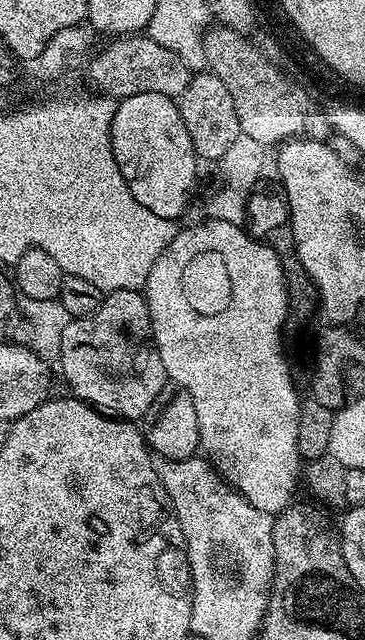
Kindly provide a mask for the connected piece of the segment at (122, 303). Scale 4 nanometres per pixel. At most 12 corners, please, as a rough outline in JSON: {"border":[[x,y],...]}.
{"border":[[139,291],[61,333],[74,398],[142,420],[168,382]]}

